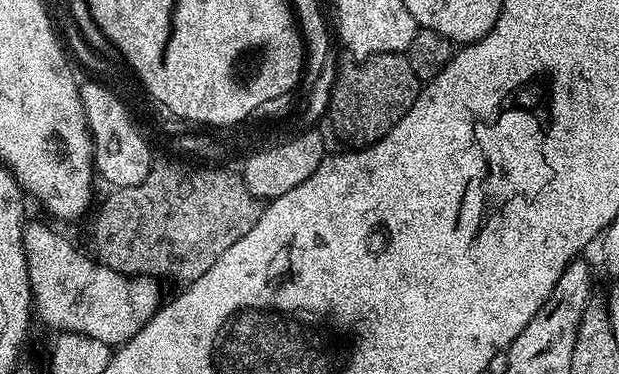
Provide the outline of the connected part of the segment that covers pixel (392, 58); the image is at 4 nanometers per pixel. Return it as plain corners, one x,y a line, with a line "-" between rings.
404,53
373,54
369,58
348,61
342,61
337,67
327,122
346,147
364,148
384,138
386,132
408,112
411,104
415,104
419,81

